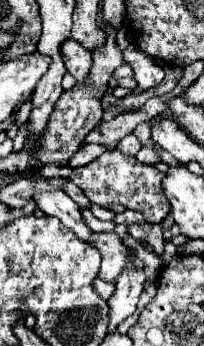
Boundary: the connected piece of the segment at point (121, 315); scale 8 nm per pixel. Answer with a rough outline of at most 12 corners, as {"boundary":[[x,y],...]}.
{"boundary":[[124,269],[108,299],[110,329],[136,311],[146,275]]}

